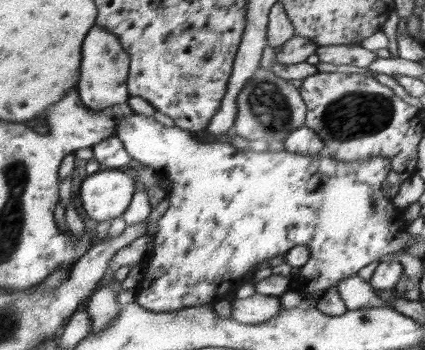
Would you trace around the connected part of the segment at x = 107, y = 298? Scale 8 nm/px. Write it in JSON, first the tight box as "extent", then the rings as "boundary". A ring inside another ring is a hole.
{"extent":[85,286,121,334],"boundary":[[[109,286],[97,288],[89,300],[85,301],[87,310],[92,319],[91,334],[96,334],[106,327],[116,318],[121,305],[116,299],[117,293]]]}

